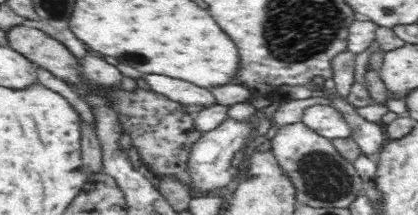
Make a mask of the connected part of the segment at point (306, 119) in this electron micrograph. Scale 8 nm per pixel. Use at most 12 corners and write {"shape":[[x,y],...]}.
{"shape":[[316,104],[301,122],[328,139],[350,136],[346,118],[334,106]]}

